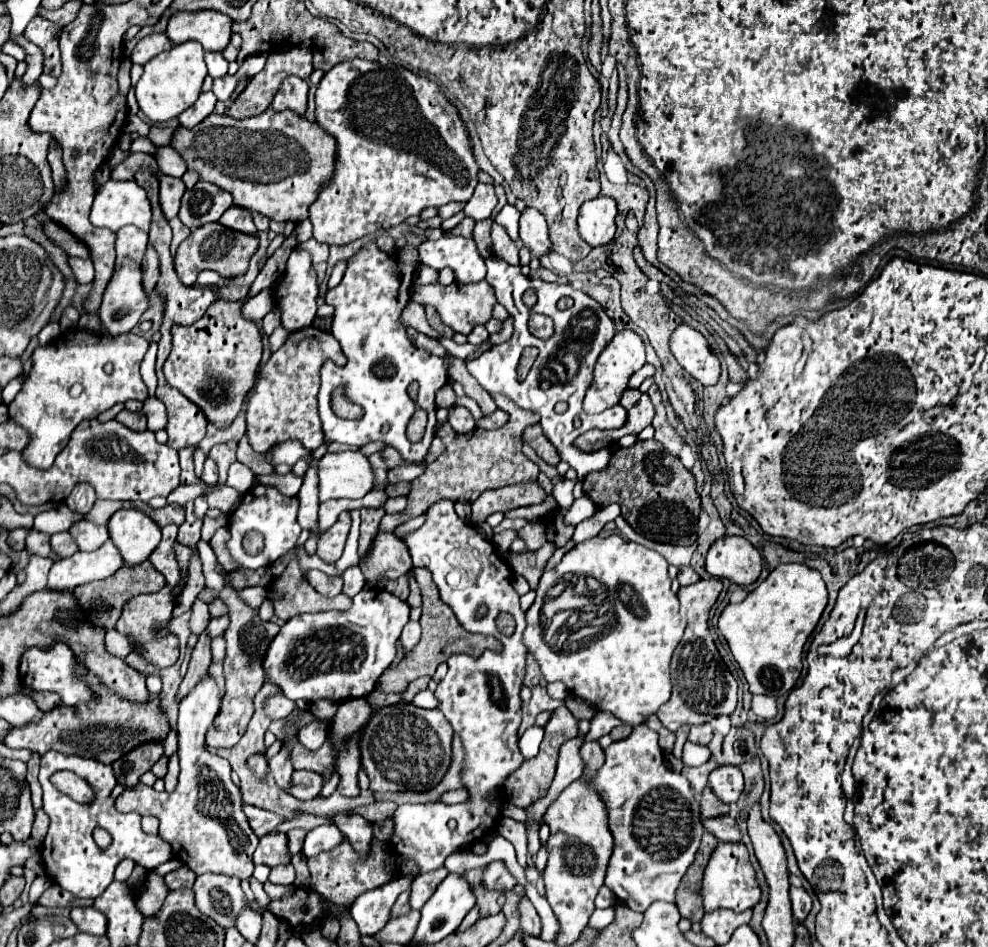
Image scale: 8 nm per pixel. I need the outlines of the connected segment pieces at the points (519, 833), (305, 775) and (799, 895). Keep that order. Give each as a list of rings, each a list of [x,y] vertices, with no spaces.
[[[503,817],[500,823],[498,823],[498,833],[516,847],[518,863],[522,867],[528,867],[526,865],[526,857],[528,857],[528,837],[526,837],[525,824],[512,818]]]
[[[294,771],[292,773],[292,781],[290,787],[286,789],[288,795],[296,797],[296,799],[314,799],[320,789],[324,785],[324,777],[320,773],[312,773],[312,771]]]
[[[790,887],[790,899],[792,899],[792,913],[794,913],[794,921],[802,923],[806,919],[806,915],[812,909],[812,899],[810,895],[802,889],[802,887]]]

